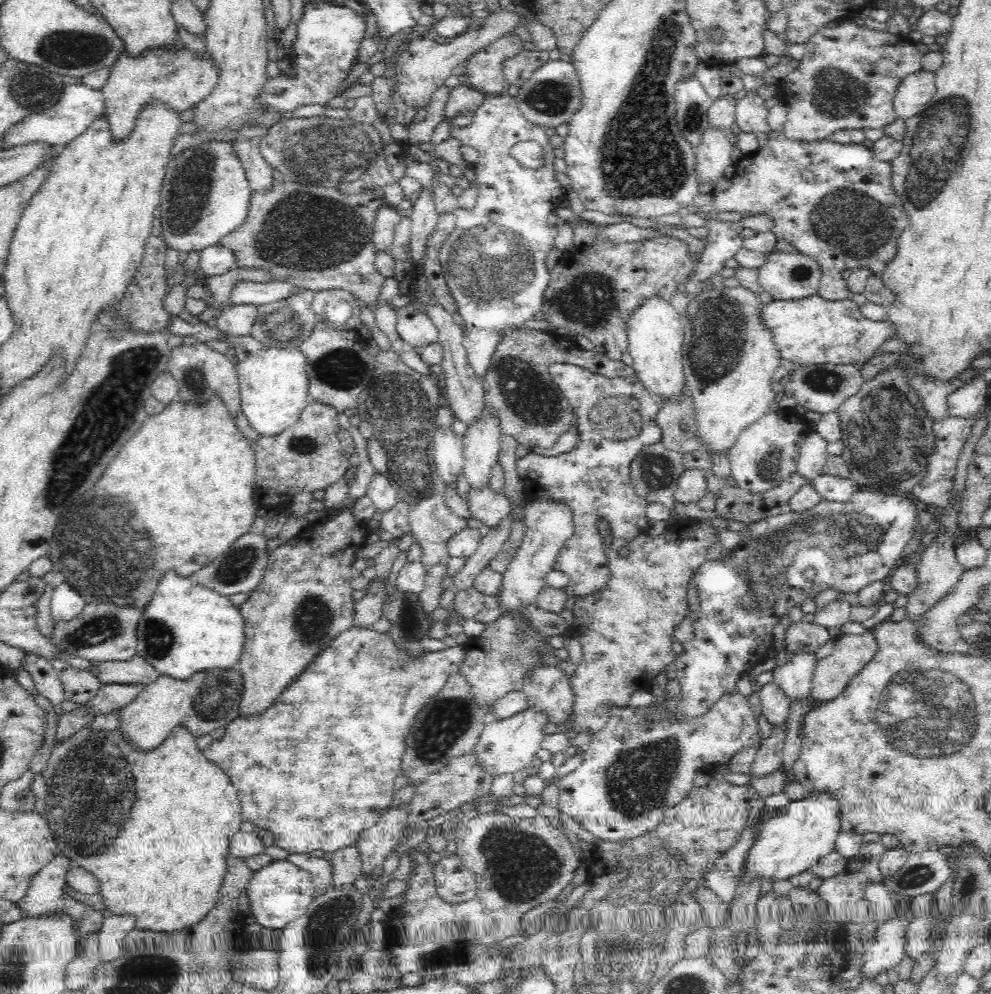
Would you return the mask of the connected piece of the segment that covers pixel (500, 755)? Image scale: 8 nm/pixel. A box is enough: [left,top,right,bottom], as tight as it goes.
[474,707,550,776]

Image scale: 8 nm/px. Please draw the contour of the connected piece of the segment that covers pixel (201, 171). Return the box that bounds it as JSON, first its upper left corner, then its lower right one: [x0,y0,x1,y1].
[161,140,251,252]

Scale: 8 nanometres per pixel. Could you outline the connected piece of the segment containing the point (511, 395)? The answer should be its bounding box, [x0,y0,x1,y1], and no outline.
[482,328,635,452]

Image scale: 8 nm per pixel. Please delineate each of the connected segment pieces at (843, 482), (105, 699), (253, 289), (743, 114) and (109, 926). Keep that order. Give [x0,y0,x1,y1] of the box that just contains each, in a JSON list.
[[809,473,861,502],[90,684,146,715],[229,281,297,305],[736,93,769,132],[99,915,135,962]]

